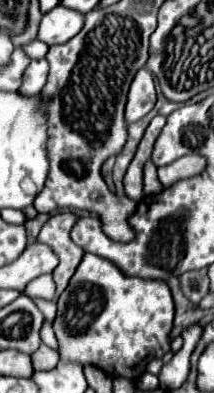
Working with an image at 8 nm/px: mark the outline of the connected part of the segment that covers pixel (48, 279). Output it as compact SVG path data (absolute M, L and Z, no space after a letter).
M44 274L44 276L38 276L36 280L32 280L26 290L24 290L26 296L30 298L42 298L42 300L54 300L56 298L56 284L52 280L52 274Z

